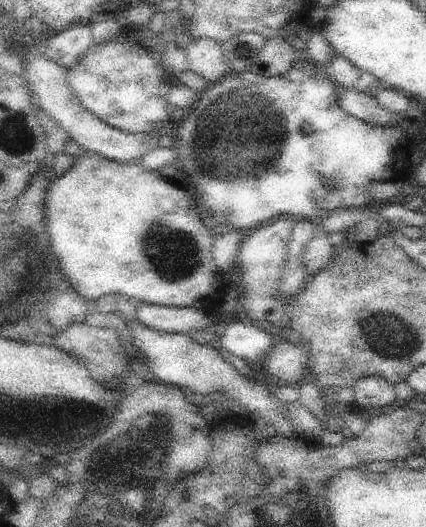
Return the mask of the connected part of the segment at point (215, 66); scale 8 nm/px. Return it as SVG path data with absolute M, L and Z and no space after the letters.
M199 38L186 49L189 69L205 81L215 84L229 74L229 62L223 54L222 44L211 38Z

